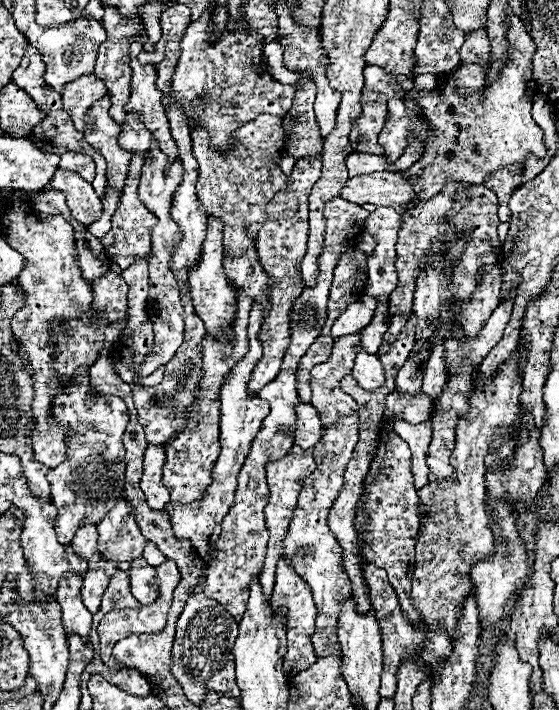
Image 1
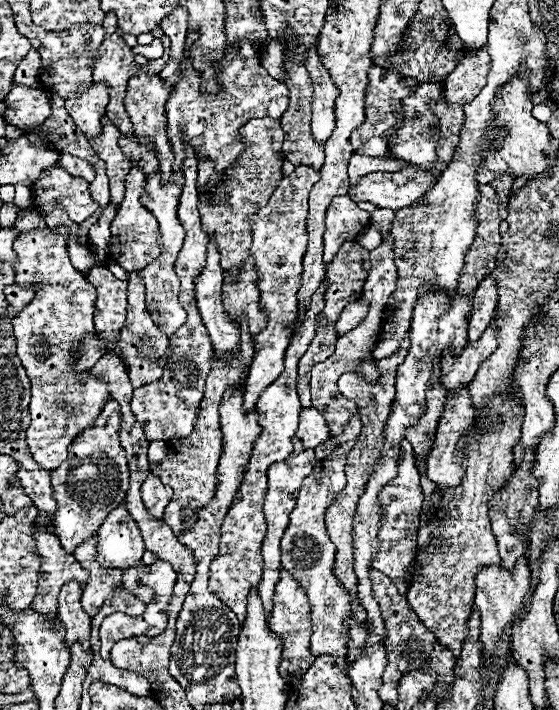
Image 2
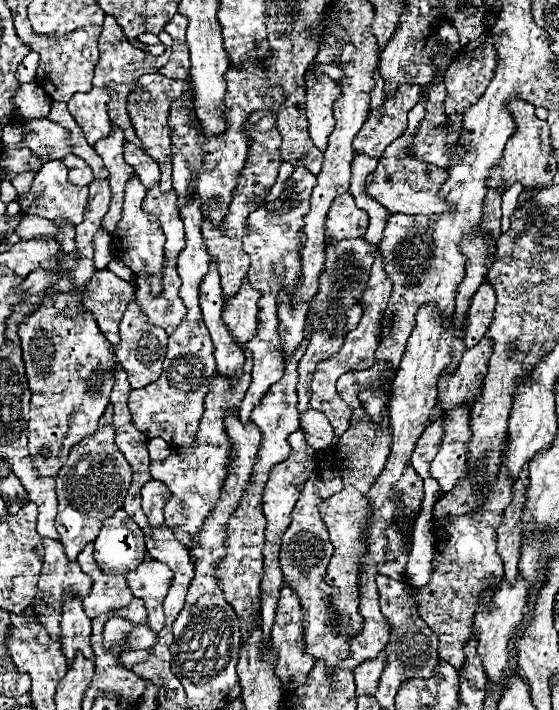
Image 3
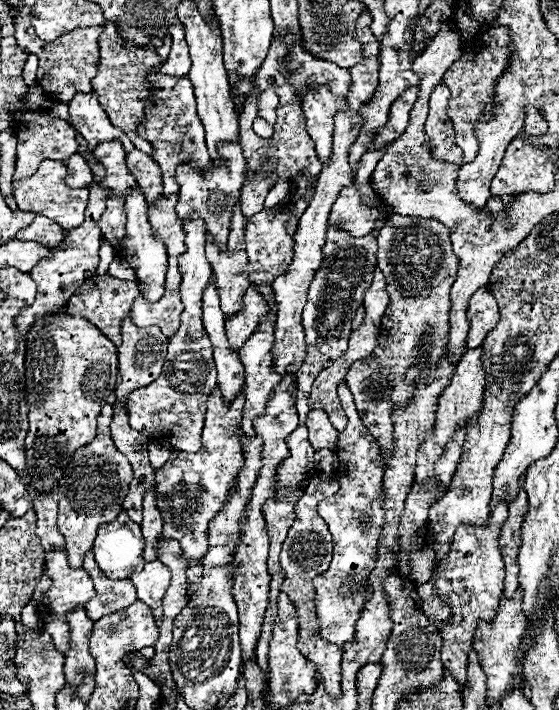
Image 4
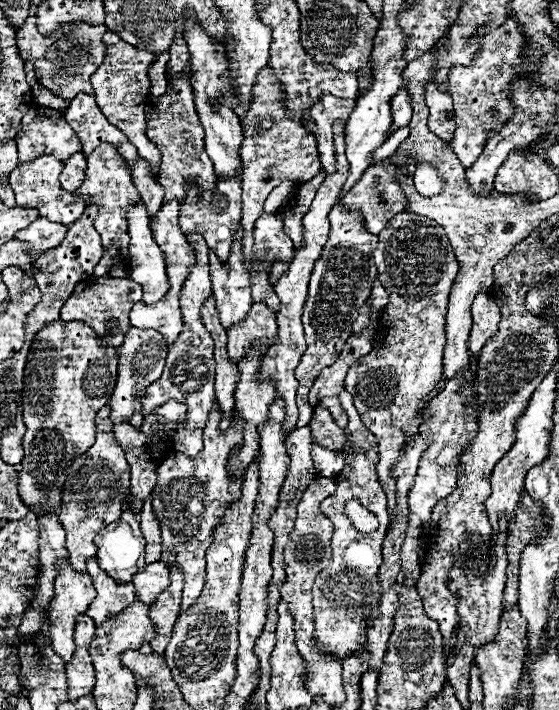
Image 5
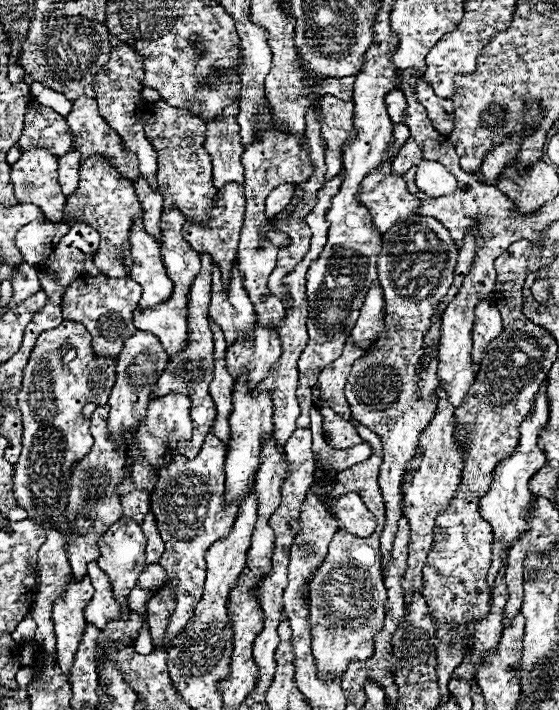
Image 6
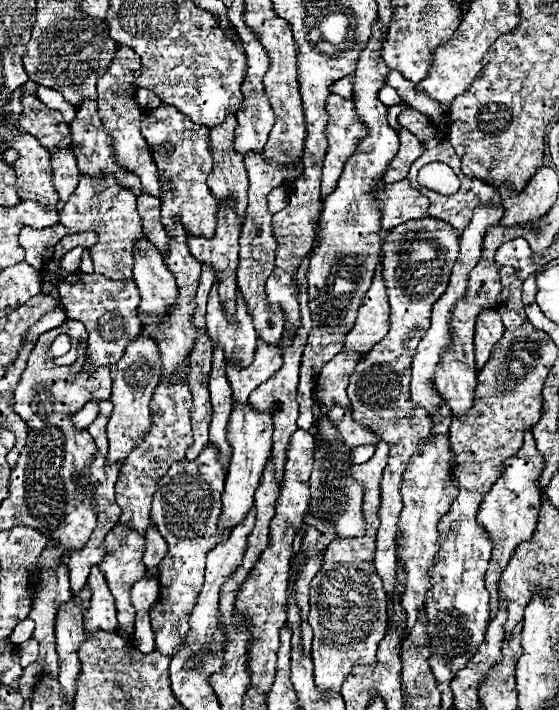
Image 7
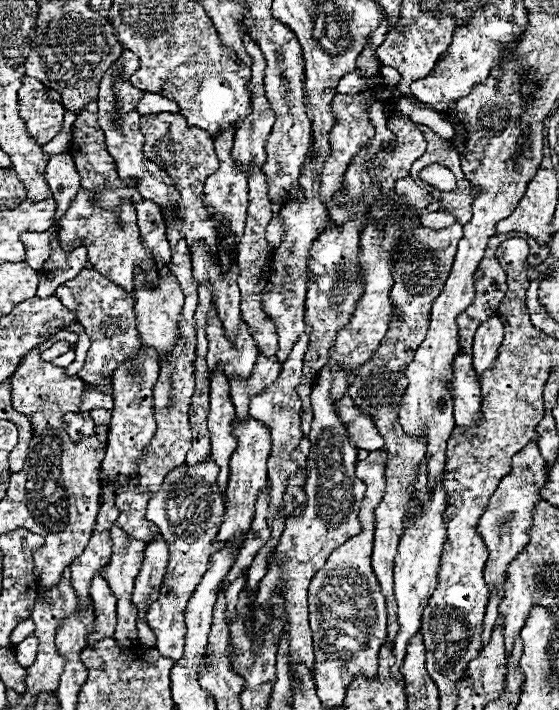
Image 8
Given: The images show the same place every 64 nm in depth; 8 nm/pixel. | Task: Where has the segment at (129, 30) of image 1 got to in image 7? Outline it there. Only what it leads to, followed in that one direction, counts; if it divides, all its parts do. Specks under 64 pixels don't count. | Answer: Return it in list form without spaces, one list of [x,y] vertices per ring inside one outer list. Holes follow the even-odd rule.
[[[118,44],[116,56],[112,60],[112,64],[108,66],[108,72],[98,80],[98,116],[104,124],[104,132],[112,138],[112,148],[114,148],[114,156],[116,162],[140,176],[142,180],[142,192],[162,198],[162,180],[158,176],[158,168],[148,152],[148,144],[140,134],[140,118],[142,118],[142,110],[136,104],[132,92],[136,90],[136,86],[132,84],[132,80],[140,76],[140,56],[136,56],[136,52],[132,52],[130,48],[124,48],[122,44]]]

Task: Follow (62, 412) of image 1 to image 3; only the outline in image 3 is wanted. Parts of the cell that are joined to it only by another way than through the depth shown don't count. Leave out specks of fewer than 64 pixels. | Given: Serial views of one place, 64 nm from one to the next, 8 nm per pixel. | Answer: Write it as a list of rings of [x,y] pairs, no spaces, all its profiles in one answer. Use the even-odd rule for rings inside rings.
[[[108,404],[98,422],[96,434],[88,436],[88,440],[82,440],[80,444],[76,444],[76,448],[72,448],[64,468],[58,472],[56,478],[56,530],[62,536],[62,544],[66,548],[66,556],[70,562],[76,562],[84,546],[98,536],[102,522],[114,516],[118,508],[122,508],[124,496],[130,488],[130,478],[130,464],[114,444],[113,406]]]

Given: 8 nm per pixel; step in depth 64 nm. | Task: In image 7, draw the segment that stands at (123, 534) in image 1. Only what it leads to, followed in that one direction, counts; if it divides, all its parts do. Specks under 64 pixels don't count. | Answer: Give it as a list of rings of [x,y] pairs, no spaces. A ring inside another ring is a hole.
[[[116,524],[106,540],[104,540],[104,548],[106,548],[106,558],[104,564],[100,564],[100,572],[106,576],[108,586],[116,598],[116,610],[118,610],[118,634],[122,640],[132,642],[134,636],[134,616],[136,610],[130,604],[130,588],[132,584],[136,584],[136,580],[140,580],[140,576],[144,574],[144,564],[142,564],[142,554],[144,554],[144,536],[136,534],[132,528],[124,528],[122,524]]]

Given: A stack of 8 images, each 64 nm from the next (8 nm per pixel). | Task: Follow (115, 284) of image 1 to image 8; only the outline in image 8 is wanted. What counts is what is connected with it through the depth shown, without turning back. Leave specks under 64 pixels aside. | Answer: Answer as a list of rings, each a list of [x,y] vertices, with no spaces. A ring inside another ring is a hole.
[[[83,268],[76,277],[56,288],[56,298],[76,314],[78,322],[84,326],[86,334],[92,340],[90,362],[86,366],[86,382],[102,384],[112,378],[114,372],[136,356],[140,348],[140,338],[136,336],[136,318],[134,318],[134,298],[128,296],[120,286],[114,286],[106,276],[94,272],[92,268]]]

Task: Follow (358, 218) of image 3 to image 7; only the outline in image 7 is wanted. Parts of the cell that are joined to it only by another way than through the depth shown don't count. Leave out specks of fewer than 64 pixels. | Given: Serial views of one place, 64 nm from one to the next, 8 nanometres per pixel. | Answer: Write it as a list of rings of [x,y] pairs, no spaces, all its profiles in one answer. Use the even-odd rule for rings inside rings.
[[[400,180],[394,184],[378,184],[378,208],[382,212],[382,228],[392,230],[394,226],[412,220],[412,218],[426,218],[430,200],[414,190],[408,180]]]

